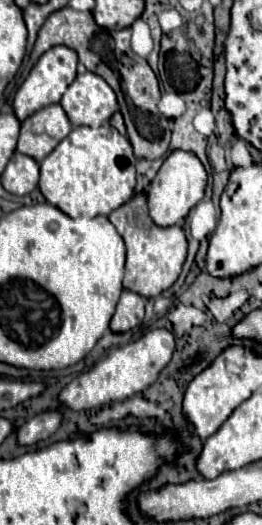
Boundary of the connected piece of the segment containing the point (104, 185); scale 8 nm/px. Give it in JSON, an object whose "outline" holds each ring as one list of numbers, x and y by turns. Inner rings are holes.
{"outline":[[103,123,101,127,75,127,43,161,40,163,39,189,43,197,61,209,69,217,79,217,79,215,109,215,113,209,121,207,133,197,135,189,135,155,133,147,127,137,123,137,115,127,109,123]]}

